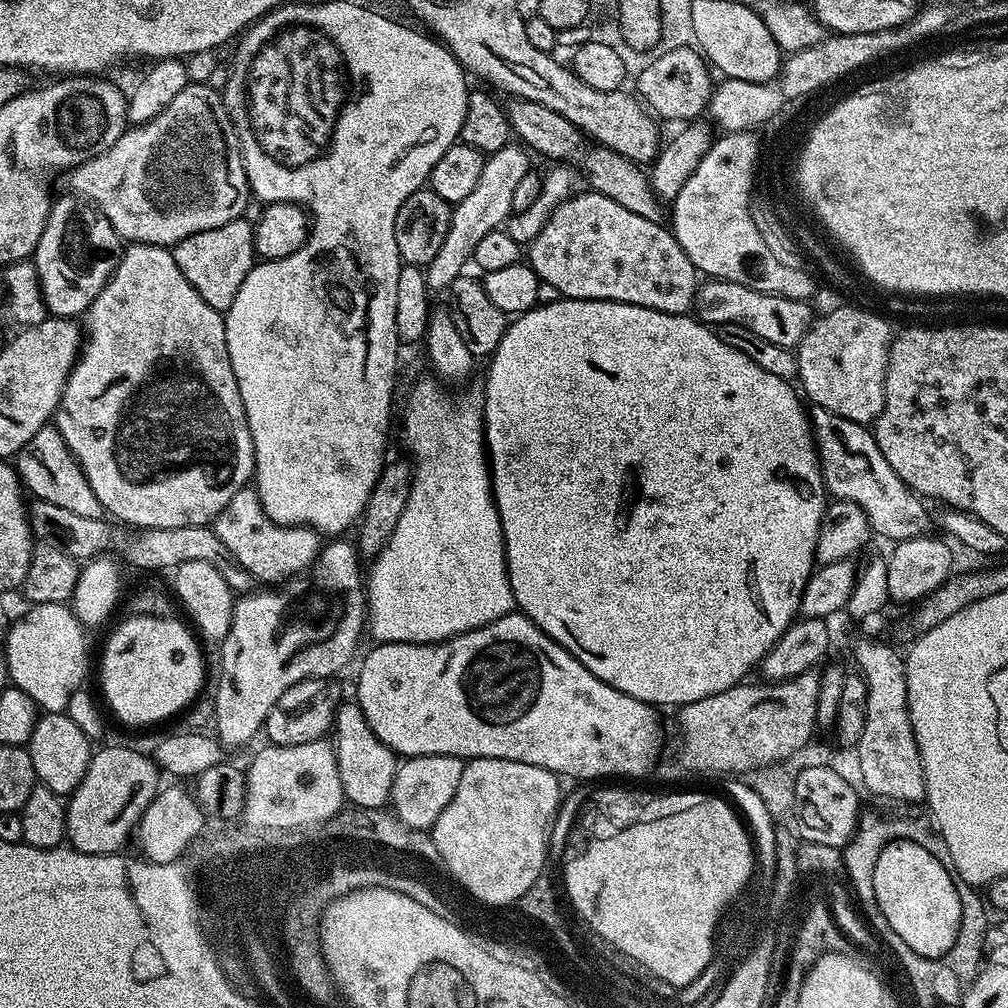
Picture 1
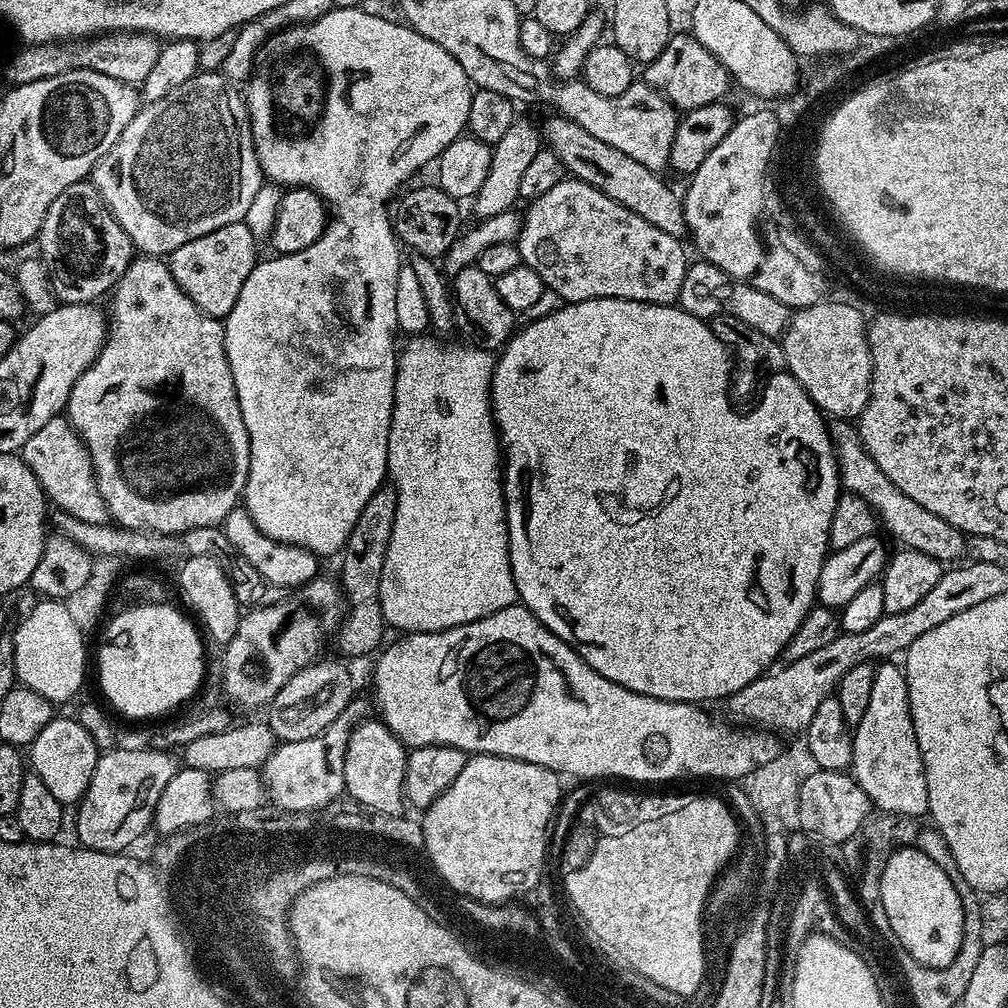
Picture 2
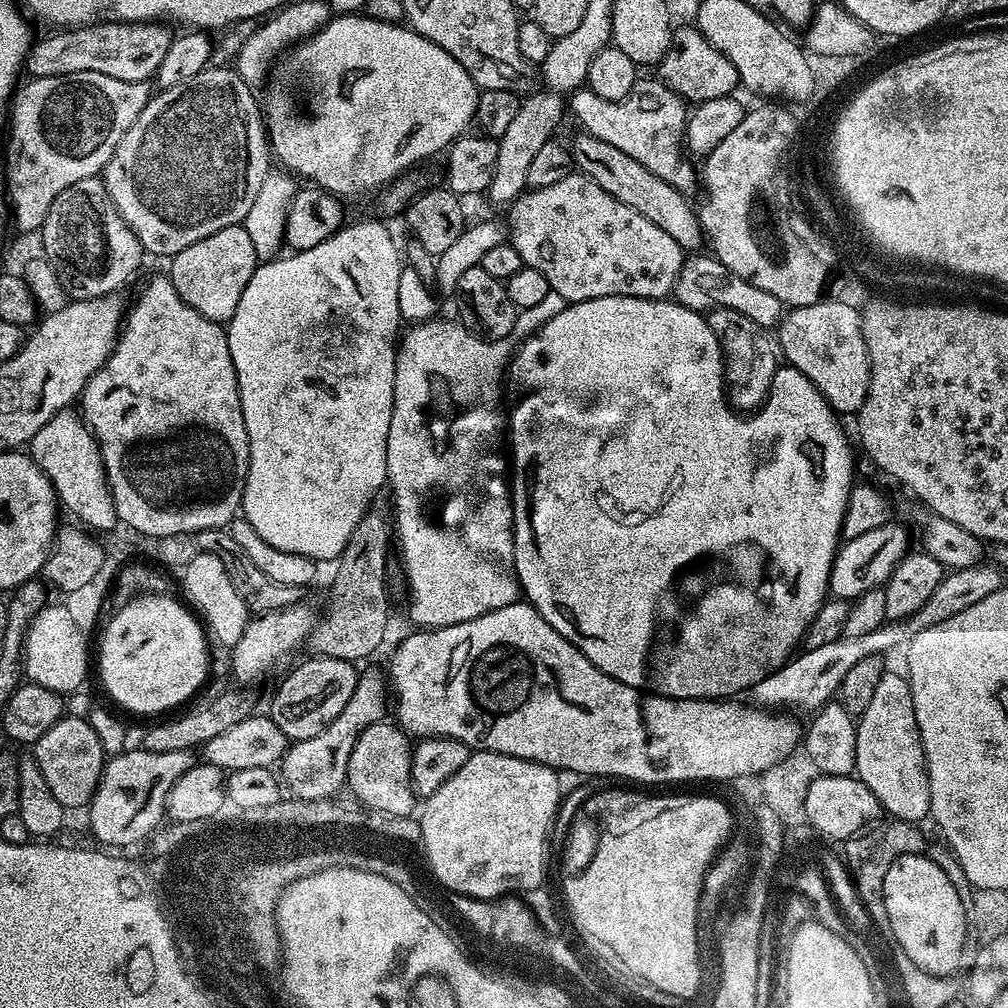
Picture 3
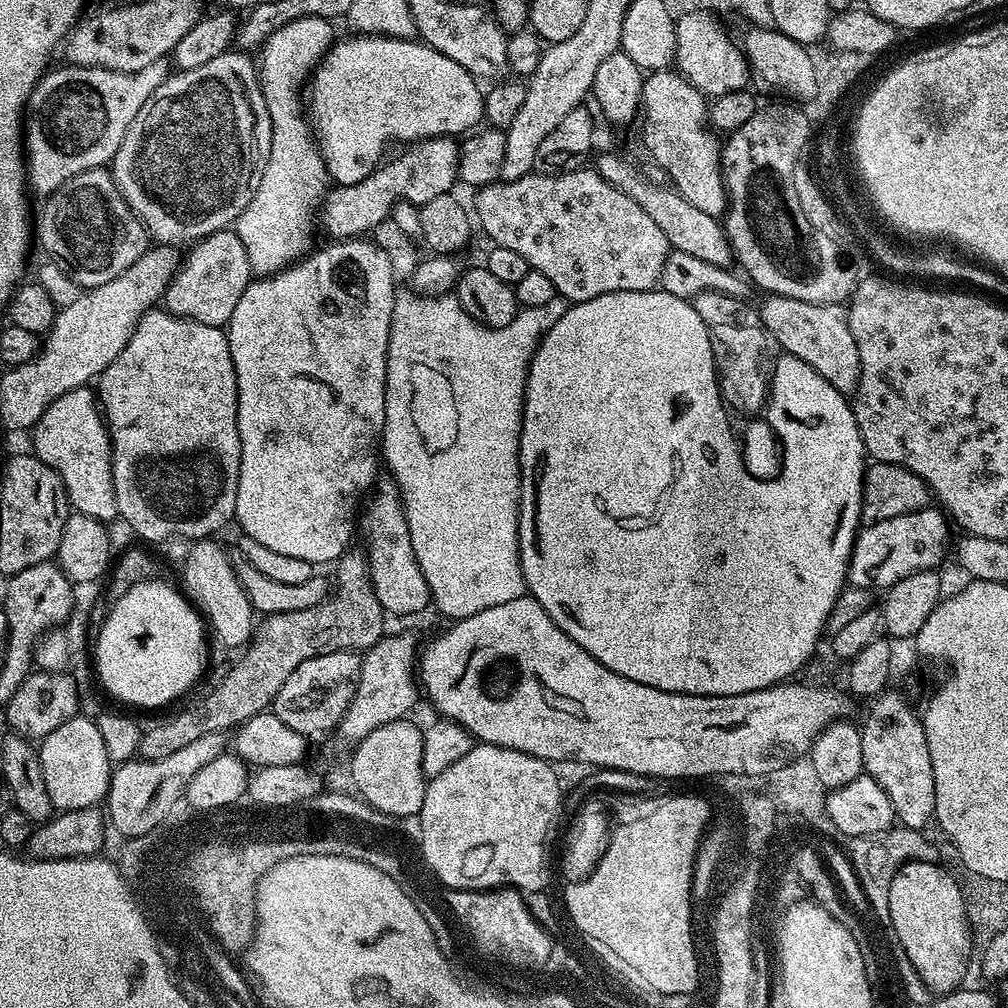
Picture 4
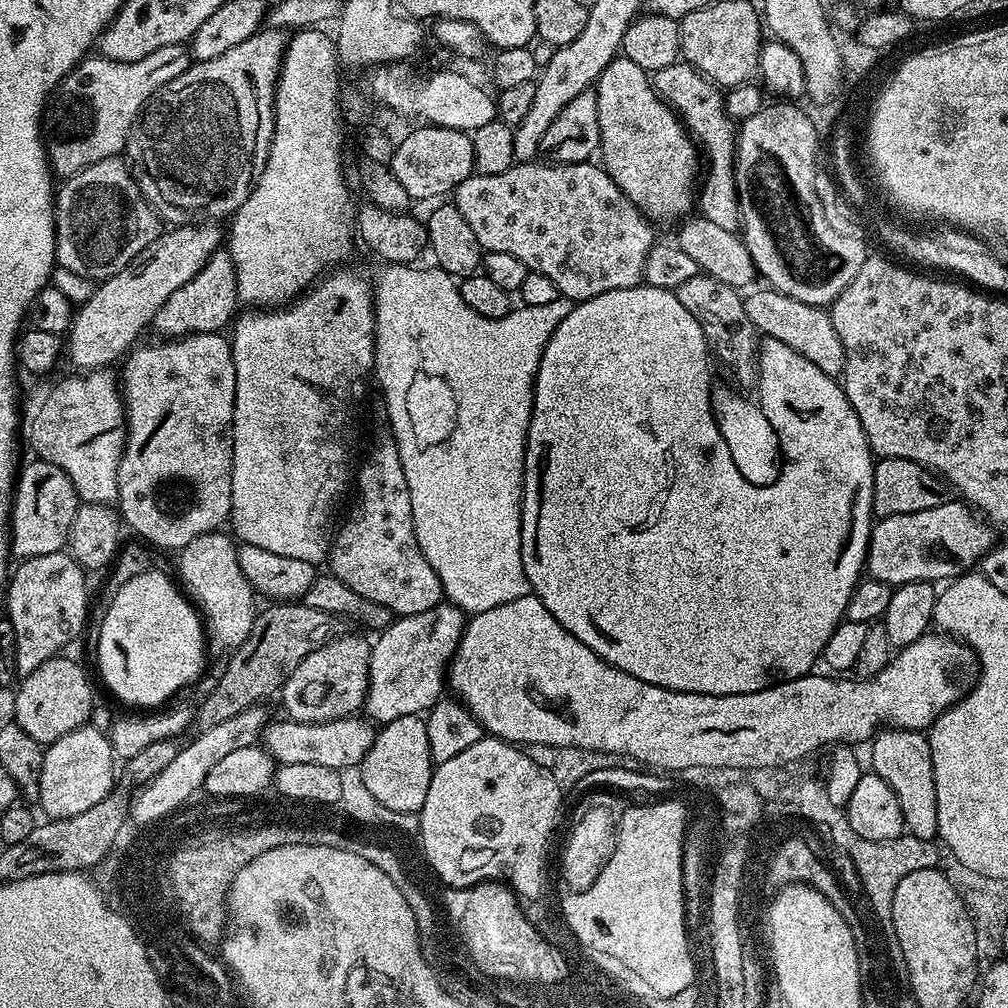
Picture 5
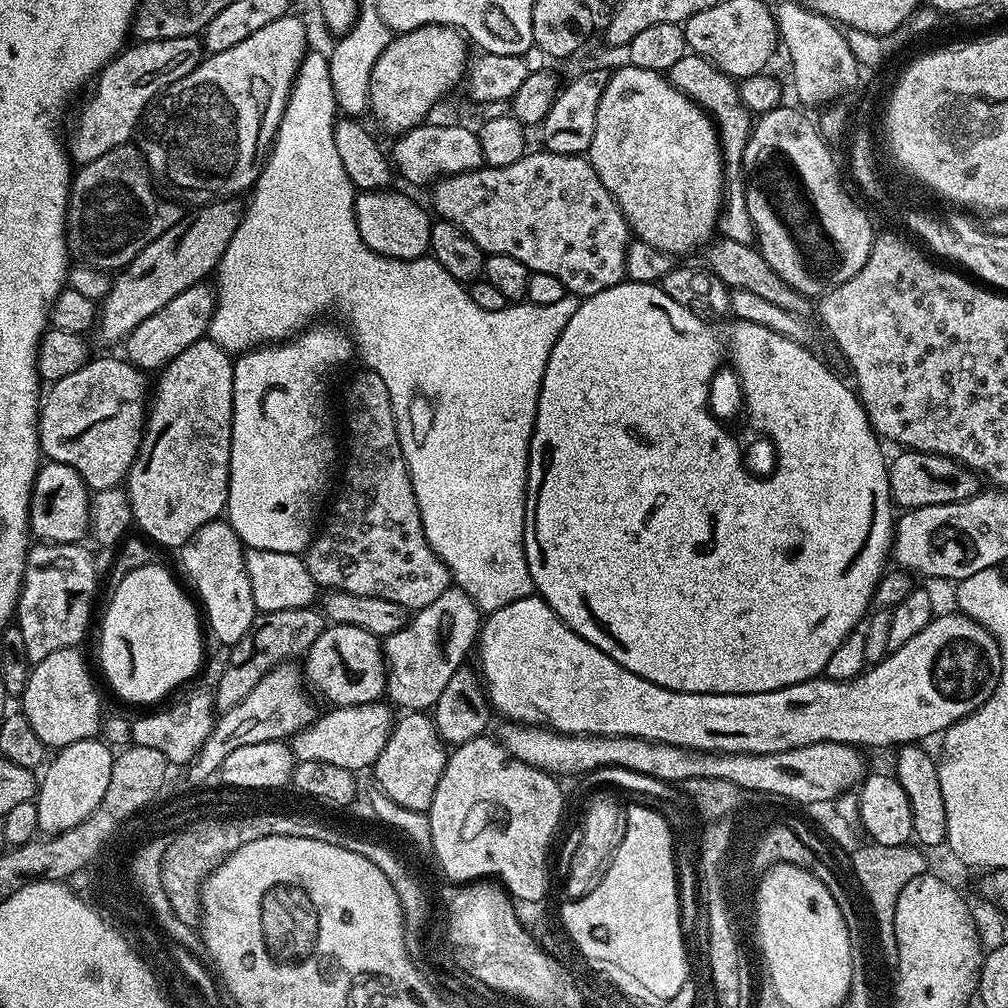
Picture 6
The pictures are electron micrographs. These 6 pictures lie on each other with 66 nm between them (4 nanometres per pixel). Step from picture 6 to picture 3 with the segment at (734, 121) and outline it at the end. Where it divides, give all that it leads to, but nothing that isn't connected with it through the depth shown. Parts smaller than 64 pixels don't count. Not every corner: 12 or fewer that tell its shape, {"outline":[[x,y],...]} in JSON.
{"outline":[[637,79],[623,100],[584,86],[570,112],[685,194],[698,168],[686,148],[686,102]]}

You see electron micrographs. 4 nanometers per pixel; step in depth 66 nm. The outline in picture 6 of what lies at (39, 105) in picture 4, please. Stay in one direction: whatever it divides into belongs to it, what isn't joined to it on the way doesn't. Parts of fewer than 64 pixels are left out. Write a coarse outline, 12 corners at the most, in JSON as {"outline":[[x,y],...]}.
{"outline":[[196,36],[125,47],[95,77],[66,151],[129,143],[145,108],[202,59]]}

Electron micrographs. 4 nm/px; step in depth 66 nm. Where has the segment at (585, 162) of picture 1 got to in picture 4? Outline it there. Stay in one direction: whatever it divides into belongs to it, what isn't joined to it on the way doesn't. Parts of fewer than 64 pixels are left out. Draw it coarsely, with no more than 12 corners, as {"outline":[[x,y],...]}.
{"outline":[[616,152],[594,171],[634,198],[669,249],[719,268],[733,263],[721,221],[675,187],[647,180]]}

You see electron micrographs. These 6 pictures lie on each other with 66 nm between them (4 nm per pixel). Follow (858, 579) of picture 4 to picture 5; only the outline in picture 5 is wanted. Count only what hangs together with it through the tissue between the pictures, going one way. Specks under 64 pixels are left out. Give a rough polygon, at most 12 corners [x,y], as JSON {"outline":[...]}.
{"outline":[[967,503],[879,517],[867,575],[951,582],[994,546]]}

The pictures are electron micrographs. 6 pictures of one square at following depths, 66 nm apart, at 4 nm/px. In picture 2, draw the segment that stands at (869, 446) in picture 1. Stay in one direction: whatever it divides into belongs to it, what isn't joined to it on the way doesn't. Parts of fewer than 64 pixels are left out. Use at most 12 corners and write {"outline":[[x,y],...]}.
{"outline":[[855,423],[830,431],[841,485],[875,509],[904,548],[965,559],[966,537],[906,498]]}

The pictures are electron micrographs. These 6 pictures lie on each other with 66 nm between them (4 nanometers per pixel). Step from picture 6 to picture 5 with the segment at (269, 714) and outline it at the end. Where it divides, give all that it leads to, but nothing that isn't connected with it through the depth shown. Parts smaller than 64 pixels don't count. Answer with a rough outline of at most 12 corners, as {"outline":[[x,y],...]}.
{"outline":[[263,707],[242,710],[181,747],[130,796],[130,820],[183,809],[226,754],[251,748]]}

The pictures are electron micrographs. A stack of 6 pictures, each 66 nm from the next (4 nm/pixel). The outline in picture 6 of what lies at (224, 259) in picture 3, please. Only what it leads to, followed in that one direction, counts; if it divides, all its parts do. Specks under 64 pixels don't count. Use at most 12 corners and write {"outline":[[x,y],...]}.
{"outline":[[215,291],[170,298],[123,341],[127,363],[159,370],[205,339]]}

